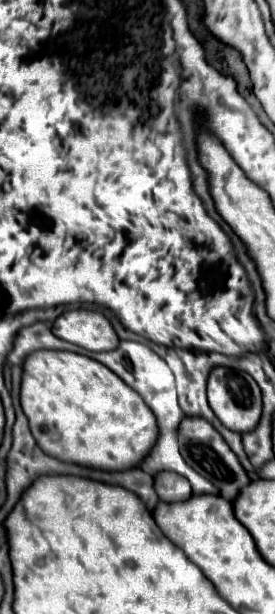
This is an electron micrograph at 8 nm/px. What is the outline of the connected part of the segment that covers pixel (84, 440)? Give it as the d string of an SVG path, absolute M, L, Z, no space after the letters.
M36 350L26 356L22 364L20 406L30 422L30 430L50 456L64 462L76 462L98 470L128 470L134 468L146 450L154 446L154 434L158 434L154 414L142 402L142 398L128 388L110 368L78 352L68 350Z

